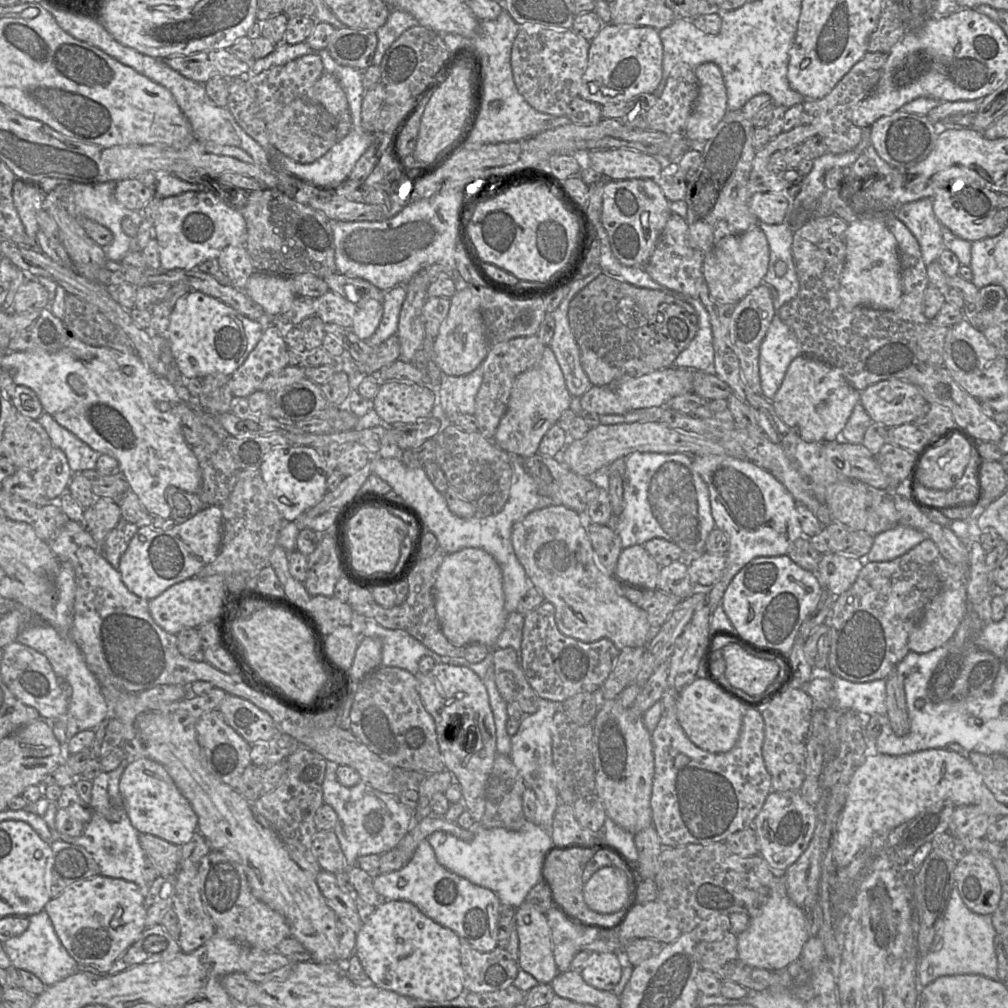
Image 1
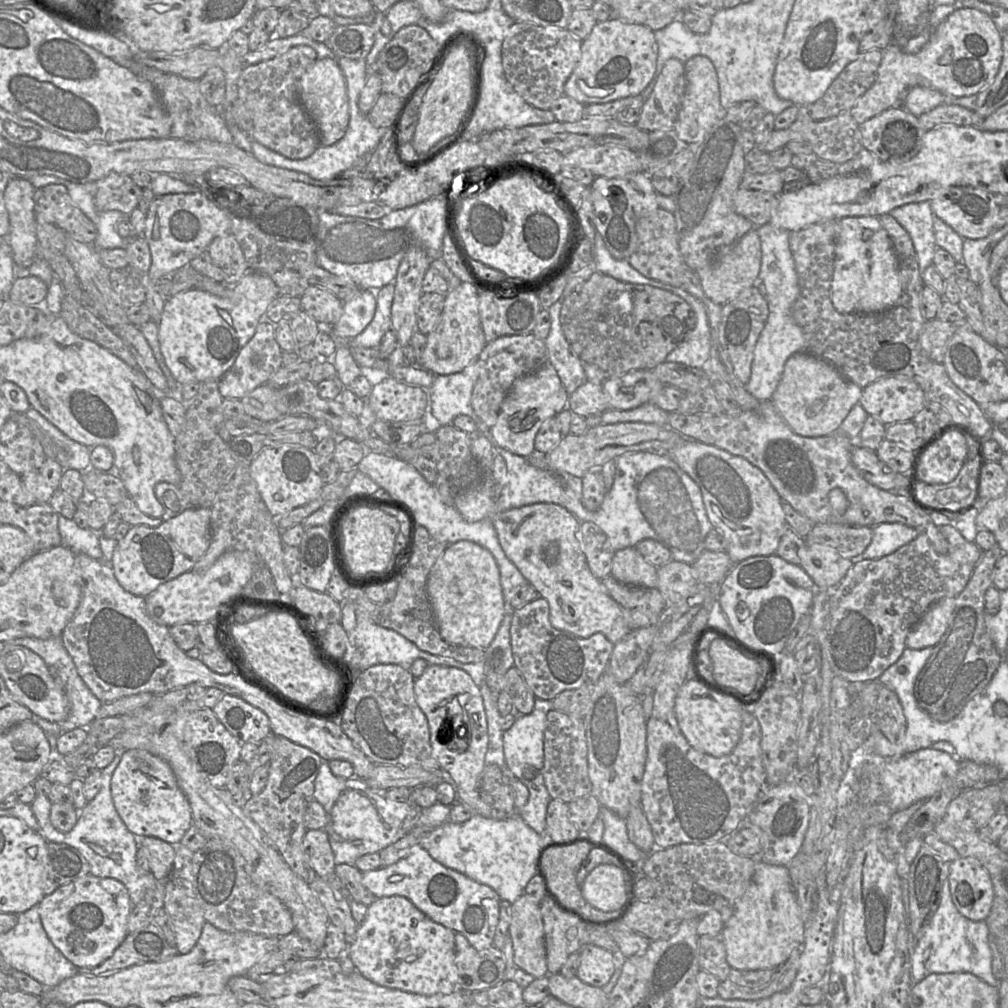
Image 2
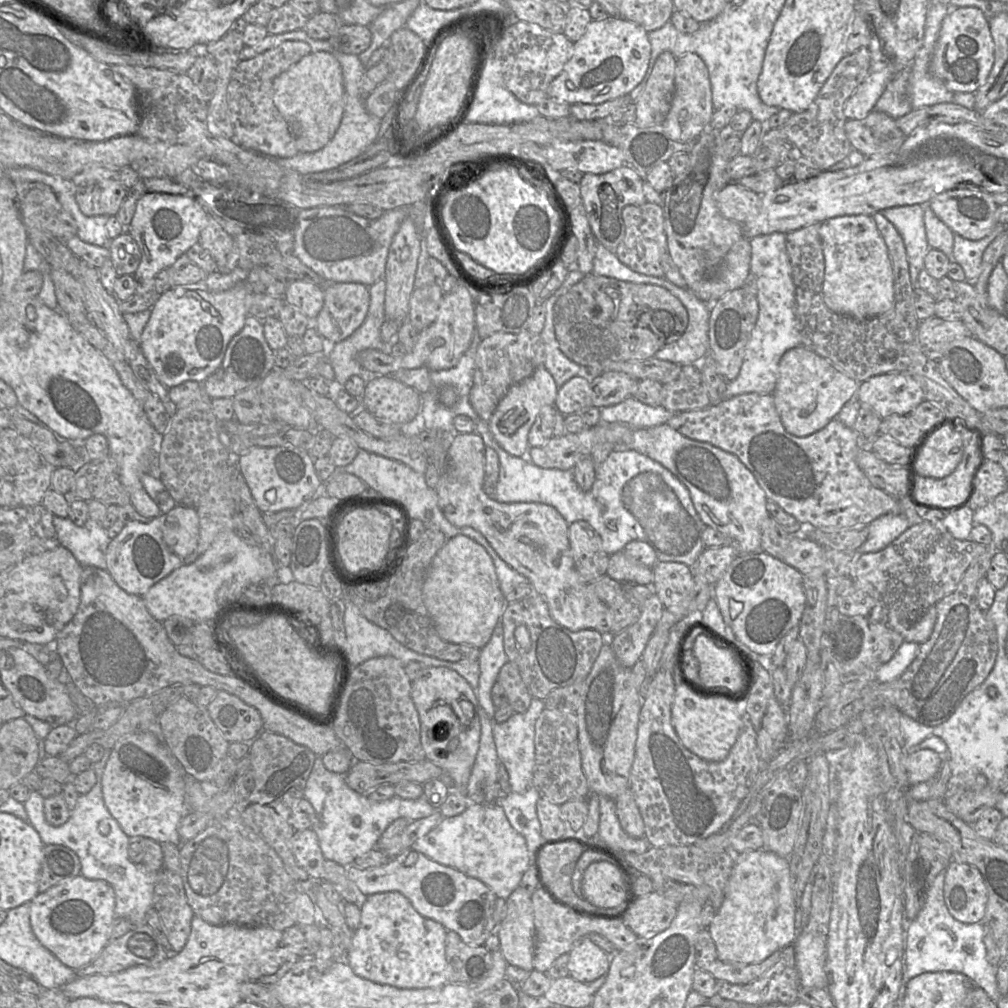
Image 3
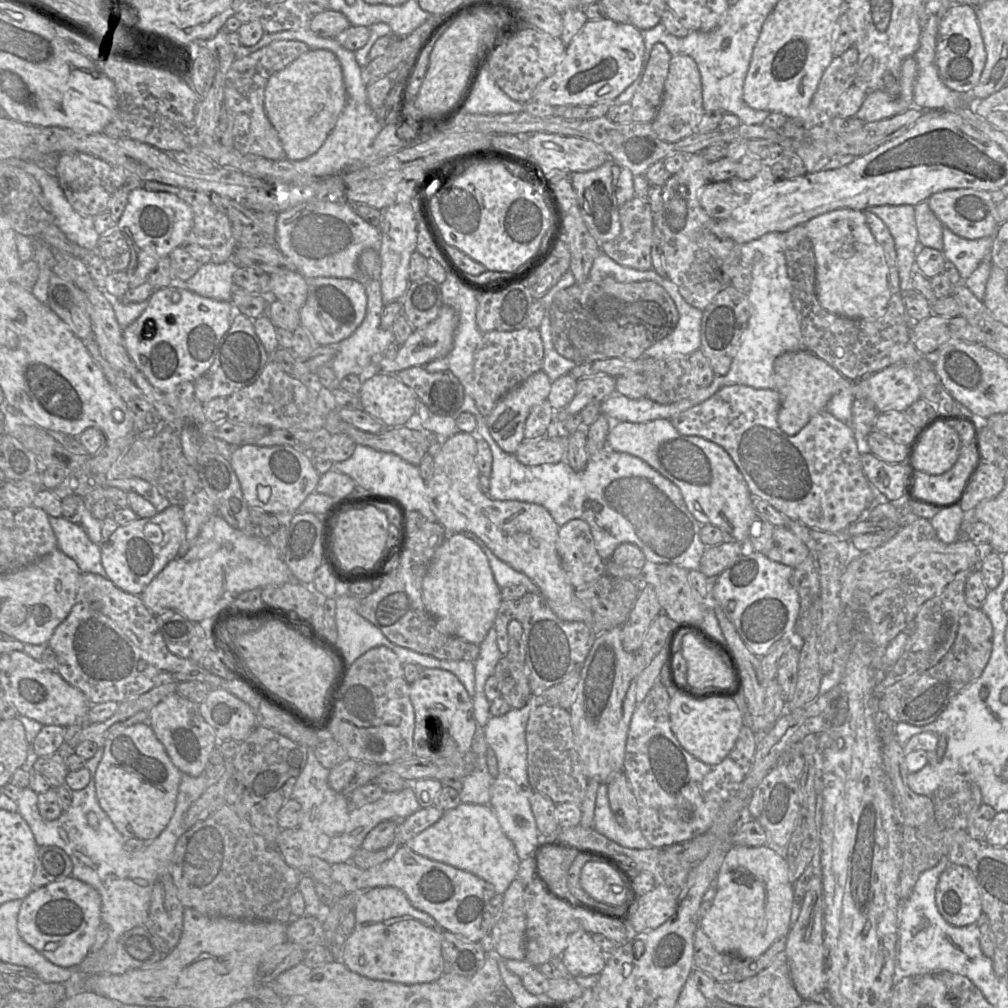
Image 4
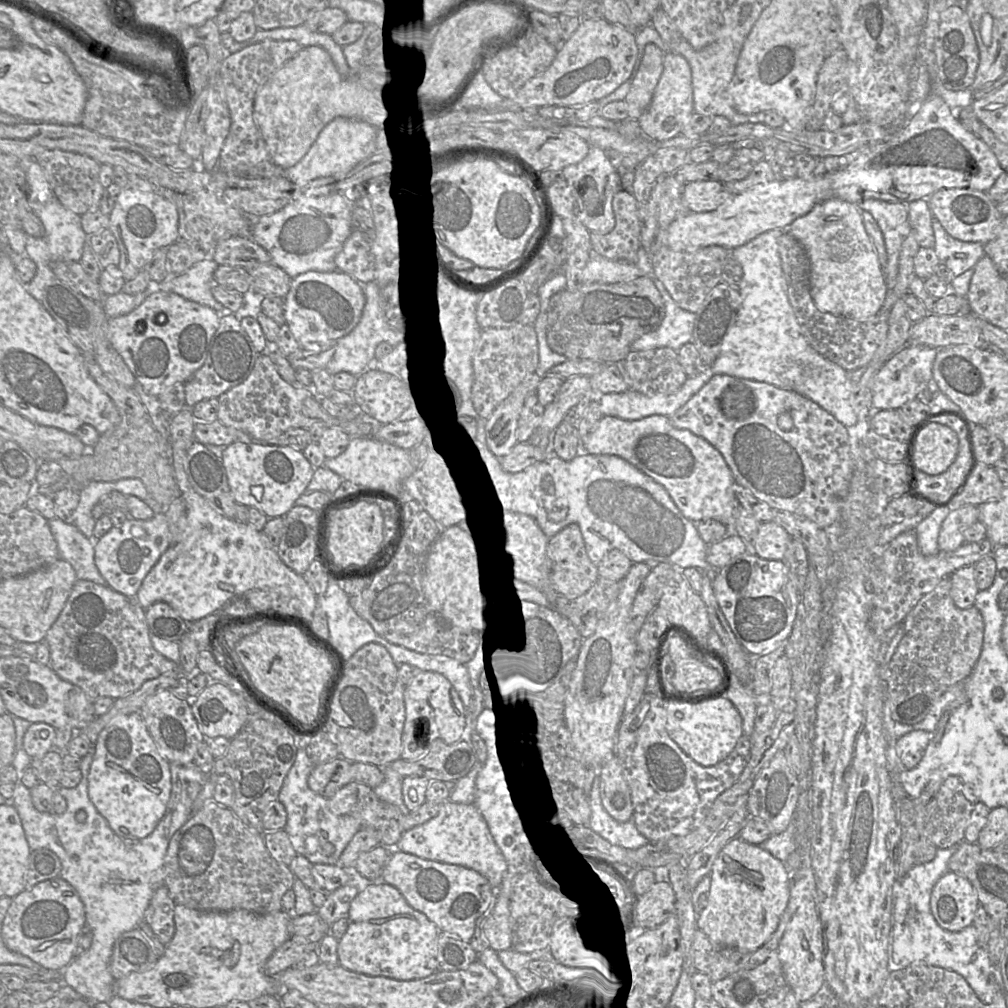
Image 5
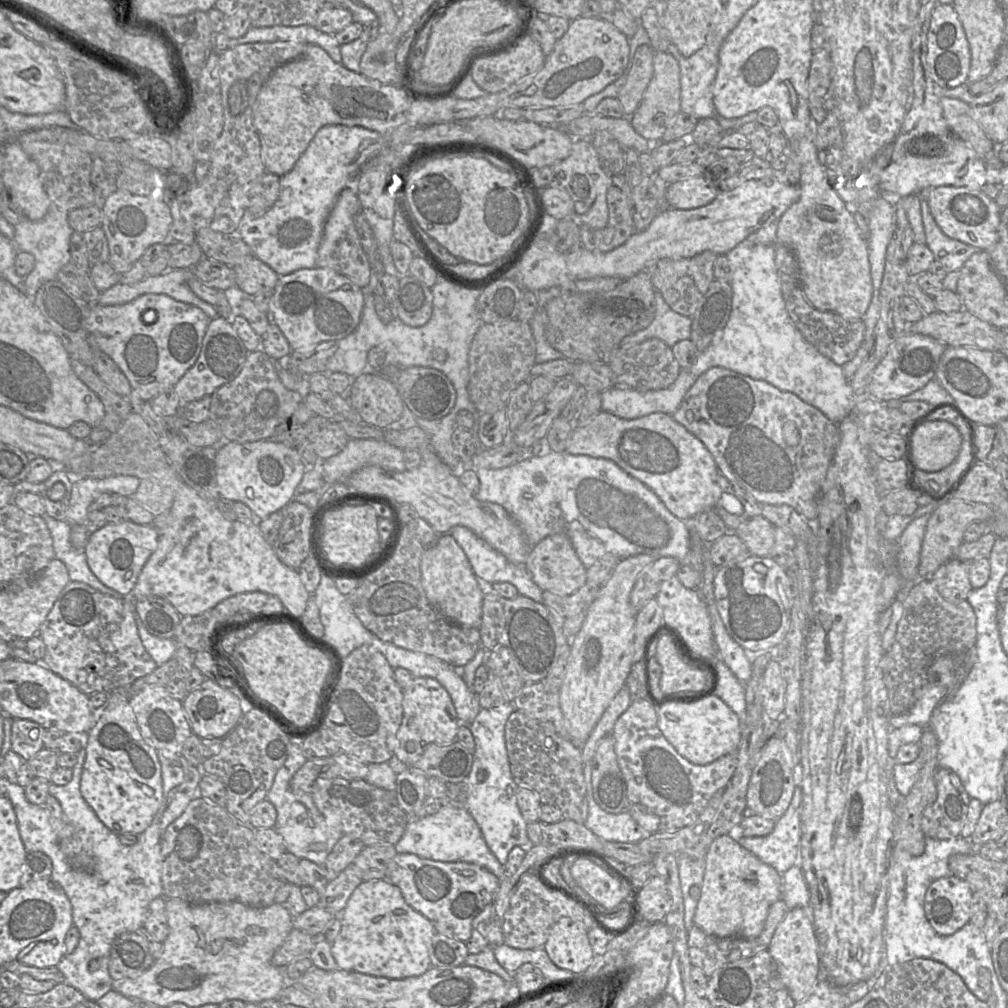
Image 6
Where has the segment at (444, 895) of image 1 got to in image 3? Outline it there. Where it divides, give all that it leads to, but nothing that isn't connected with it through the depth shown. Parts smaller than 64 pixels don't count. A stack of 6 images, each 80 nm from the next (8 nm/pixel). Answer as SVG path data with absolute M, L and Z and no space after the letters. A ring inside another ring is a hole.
M412 848L377 867L361 869L351 864L346 866L346 873L366 896L386 891L400 892L420 914L439 922L447 931L457 932L470 946L484 945L495 927L494 904L497 895L487 884L433 861Z

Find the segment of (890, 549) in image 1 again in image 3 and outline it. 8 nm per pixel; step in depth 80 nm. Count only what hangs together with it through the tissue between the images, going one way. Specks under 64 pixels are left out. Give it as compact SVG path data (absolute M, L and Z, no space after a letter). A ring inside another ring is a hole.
M901 514L883 515L868 525L868 538L857 551L860 554L879 552L896 540L910 526L910 522Z

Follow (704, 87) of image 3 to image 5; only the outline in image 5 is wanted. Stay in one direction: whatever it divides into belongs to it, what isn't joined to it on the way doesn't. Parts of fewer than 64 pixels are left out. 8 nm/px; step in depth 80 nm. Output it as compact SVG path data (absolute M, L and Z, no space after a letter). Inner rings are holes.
M667 52L663 58L663 72L654 90L651 103L638 119L638 124L649 138L656 142L663 142L680 135L693 112L690 65L680 54Z

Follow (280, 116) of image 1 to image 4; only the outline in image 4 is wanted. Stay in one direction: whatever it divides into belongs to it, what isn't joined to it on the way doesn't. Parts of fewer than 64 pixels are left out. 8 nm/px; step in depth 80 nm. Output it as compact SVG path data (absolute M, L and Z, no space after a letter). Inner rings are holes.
M279 40L234 60L226 74L224 86L226 108L233 122L232 147L242 154L254 154L272 160L286 159L278 133L264 109L265 88L272 74L284 69L309 49L302 41Z

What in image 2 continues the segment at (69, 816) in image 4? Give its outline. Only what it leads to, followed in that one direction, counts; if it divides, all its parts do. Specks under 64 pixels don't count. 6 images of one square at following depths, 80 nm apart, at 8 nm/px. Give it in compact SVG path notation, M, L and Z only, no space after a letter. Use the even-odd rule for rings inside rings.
M115 750L112 762L101 770L101 789L79 811L77 823L71 831L61 832L53 827L50 821L52 802L46 796L37 795L30 807L38 821L39 833L46 841L67 844L79 850L90 864L91 875L119 880L127 888L133 905L136 905L144 898L147 891L154 887L158 879L150 871L145 871L138 866L136 862L136 853L139 848L137 837L142 836L136 836L127 829L112 800L111 778L121 760L122 752Z

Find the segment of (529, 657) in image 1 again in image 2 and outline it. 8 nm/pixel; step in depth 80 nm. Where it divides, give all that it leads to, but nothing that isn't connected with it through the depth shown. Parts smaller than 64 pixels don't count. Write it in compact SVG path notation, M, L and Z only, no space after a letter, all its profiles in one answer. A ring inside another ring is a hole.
M539 596L521 608L511 610L511 650L519 670L536 698L552 701L565 690L594 684L605 673L614 644L602 633L579 638L554 628L549 620L549 604Z

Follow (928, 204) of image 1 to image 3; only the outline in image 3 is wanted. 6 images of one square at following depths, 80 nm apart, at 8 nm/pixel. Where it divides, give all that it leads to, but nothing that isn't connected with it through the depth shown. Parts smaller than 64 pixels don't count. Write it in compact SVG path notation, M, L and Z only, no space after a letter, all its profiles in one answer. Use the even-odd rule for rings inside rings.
M913 204L887 208L881 211L901 235L909 263L913 288L918 287L918 275L924 269L924 259L931 247L928 244L924 205Z

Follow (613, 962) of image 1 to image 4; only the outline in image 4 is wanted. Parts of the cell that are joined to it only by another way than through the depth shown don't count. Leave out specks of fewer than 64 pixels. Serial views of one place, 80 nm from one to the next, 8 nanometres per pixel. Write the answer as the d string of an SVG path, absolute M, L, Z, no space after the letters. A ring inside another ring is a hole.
M578 930L569 936L562 960L571 975L587 976L601 973L607 955L590 933Z

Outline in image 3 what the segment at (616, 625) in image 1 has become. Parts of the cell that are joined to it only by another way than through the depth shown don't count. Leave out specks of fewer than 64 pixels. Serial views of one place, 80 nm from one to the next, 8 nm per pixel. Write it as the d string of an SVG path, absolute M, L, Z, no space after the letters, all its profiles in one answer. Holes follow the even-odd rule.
M458 433L448 450L448 467L436 486L438 505L445 518L456 527L472 527L479 531L511 568L525 576L534 592L541 595L547 602L553 620L571 630L594 629L610 636L612 615L606 605L591 589L575 568L570 550L569 524L552 506L537 502L501 503L489 497L484 489L485 479L485 444L477 433Z

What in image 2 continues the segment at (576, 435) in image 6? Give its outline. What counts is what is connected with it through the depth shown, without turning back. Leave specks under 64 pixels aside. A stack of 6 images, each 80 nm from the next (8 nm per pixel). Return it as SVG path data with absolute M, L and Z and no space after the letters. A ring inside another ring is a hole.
M684 438L667 455L699 486L707 517L724 536L733 565L753 556L776 554L787 529L783 500L764 473L741 456Z

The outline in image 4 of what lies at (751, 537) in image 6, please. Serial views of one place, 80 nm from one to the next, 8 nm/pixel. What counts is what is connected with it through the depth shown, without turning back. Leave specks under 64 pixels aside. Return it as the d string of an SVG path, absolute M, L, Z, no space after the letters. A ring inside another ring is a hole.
M775 527L773 546L766 556L772 561L794 568L810 557L810 552L807 546L787 527Z

